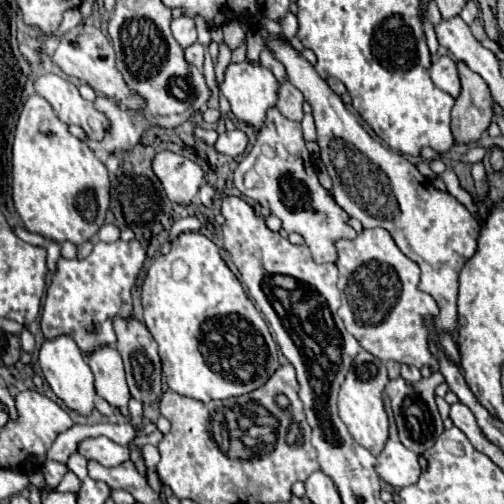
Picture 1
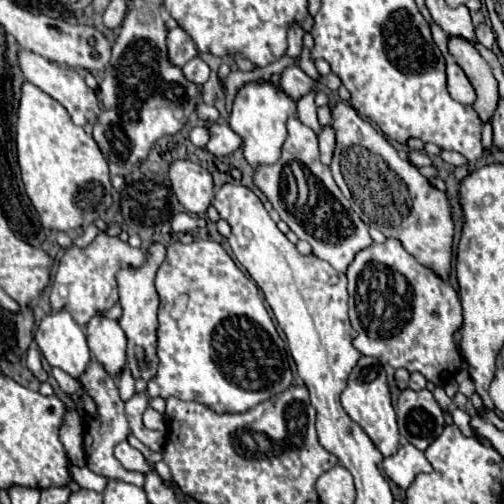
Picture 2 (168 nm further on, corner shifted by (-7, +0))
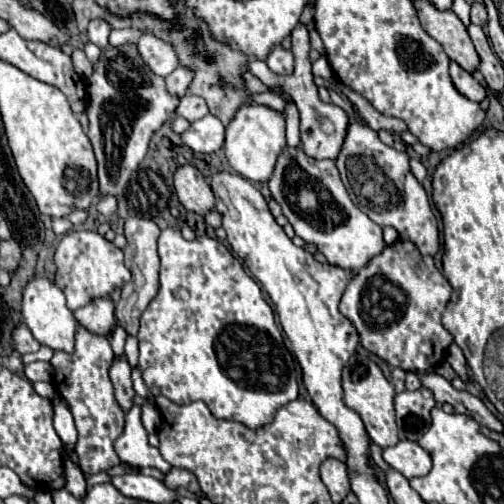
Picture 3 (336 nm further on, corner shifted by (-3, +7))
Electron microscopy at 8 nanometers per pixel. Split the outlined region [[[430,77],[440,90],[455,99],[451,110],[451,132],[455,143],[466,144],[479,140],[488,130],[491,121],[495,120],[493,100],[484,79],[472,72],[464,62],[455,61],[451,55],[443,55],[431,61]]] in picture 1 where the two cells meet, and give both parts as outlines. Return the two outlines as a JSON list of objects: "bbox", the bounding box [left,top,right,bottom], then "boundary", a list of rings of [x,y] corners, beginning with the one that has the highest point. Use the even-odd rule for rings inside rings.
[{"bbox":[430,55,461,99],"boundary":[[[443,55],[431,61],[430,77],[440,90],[456,99],[461,91],[457,61],[451,55]]]},{"bbox":[451,61,493,143],"boundary":[[[457,61],[461,91],[451,110],[451,132],[455,143],[476,142],[488,130],[493,114],[493,100],[484,79]]]}]

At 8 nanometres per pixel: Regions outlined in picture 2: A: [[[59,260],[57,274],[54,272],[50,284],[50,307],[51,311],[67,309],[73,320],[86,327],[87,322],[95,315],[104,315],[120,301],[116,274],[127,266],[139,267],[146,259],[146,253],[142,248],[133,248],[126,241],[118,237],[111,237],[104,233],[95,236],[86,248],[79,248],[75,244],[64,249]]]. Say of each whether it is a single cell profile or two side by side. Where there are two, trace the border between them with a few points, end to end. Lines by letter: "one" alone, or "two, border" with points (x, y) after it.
A: one

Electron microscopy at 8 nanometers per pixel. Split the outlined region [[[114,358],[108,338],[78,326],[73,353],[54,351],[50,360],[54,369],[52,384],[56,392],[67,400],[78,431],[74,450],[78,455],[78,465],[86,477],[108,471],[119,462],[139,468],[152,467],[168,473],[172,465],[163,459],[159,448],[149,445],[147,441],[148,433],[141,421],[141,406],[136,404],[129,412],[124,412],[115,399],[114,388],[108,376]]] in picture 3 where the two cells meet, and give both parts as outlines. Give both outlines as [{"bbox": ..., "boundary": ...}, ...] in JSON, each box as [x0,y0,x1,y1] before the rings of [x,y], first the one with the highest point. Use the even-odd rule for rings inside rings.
[{"bbox":[50,326,126,477],"boundary":[[[78,326],[73,353],[54,351],[50,360],[50,365],[54,369],[52,384],[56,392],[67,400],[74,417],[75,428],[78,431],[74,452],[78,455],[78,465],[86,477],[108,471],[120,462],[114,444],[124,431],[126,412],[117,403],[108,376],[114,358],[115,354],[108,338],[95,335]]]},{"bbox":[115,404,172,473],"boundary":[[[136,404],[126,412],[124,431],[115,440],[115,451],[122,463],[139,468],[152,467],[168,473],[172,465],[163,459],[159,448],[149,445],[148,433],[141,421],[141,411],[141,406]]]}]

